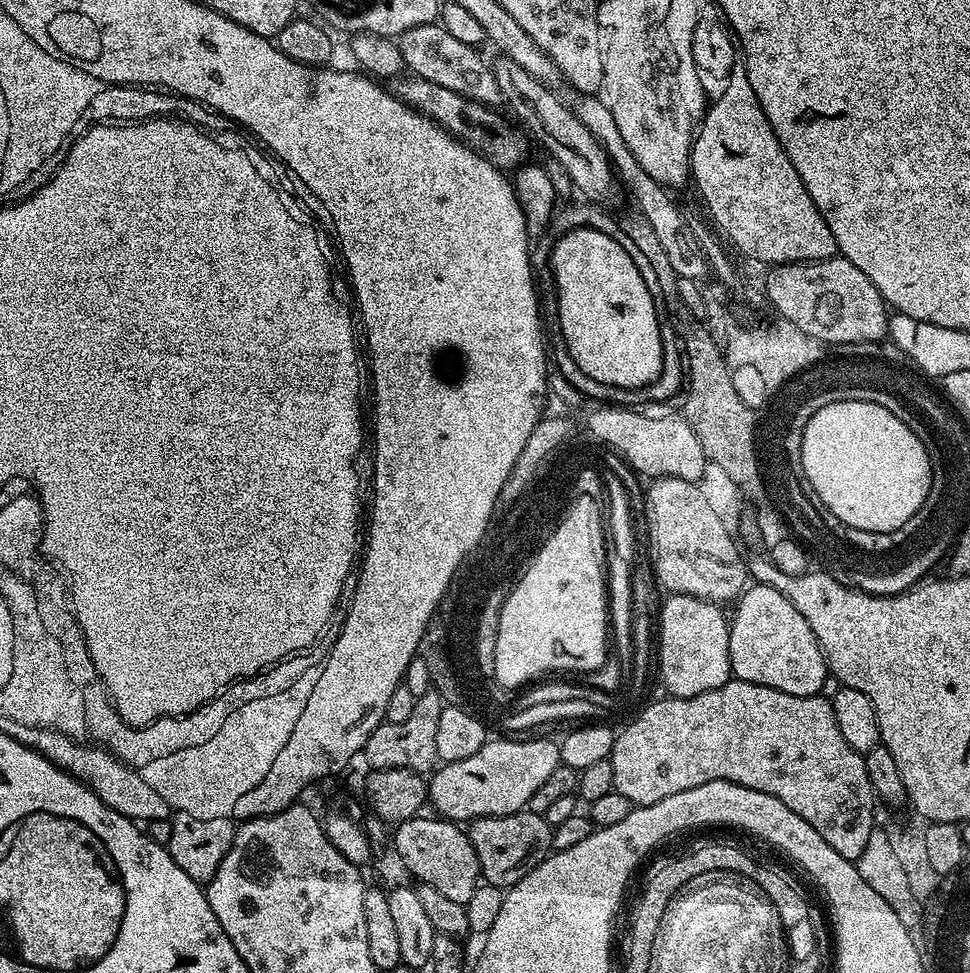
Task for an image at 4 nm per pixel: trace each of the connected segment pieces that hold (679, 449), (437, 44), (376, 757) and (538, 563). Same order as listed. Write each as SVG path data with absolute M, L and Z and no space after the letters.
M596 406L586 419L586 428L611 439L612 448L638 474L648 478L669 476L693 482L699 481L706 461L698 434L688 425L683 415L647 416L644 412L631 412L625 406Z
M433 22L412 27L398 38L396 45L403 56L405 67L413 75L434 82L444 89L454 90L467 97L469 101L481 103L490 108L505 103L491 65L484 62L473 45L451 37L450 32L446 31L442 24Z
M433 690L416 697L416 705L410 713L410 718L403 722L385 722L380 724L374 734L364 744L363 759L368 759L368 768L409 768L421 774L428 774L437 767L438 745L434 738L438 735L438 718L445 705L440 693Z
M578 497L573 501L576 508L572 509L572 515L565 520L563 527L549 531L546 536L548 544L544 544L536 552L536 557L528 564L528 569L524 572L524 577L517 579L513 583L511 592L505 600L505 604L500 611L500 621L498 622L498 642L494 646L494 674L501 687L507 690L523 689L541 678L547 677L547 672L596 672L604 664L604 659L610 651L610 625L609 608L606 591L606 561L604 562L604 544L606 548L606 524L602 519L600 508L597 504L597 497Z

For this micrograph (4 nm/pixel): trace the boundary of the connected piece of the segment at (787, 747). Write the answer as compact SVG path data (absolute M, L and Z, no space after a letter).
M729 678L722 686L718 686L714 690L706 690L697 696L672 696L664 701L651 701L646 704L645 708L624 729L619 729L610 757L614 766L614 790L618 794L622 794L622 798L630 798L633 806L650 806L654 802L662 802L662 798L670 798L670 794L678 794L682 790L694 790L694 786L702 786L706 782L725 780L731 784L758 790L762 794L770 794L774 798L778 798L778 802L782 802L782 806L790 806L790 810L794 810L794 814L798 814L798 818L802 818L802 822L814 826L814 830L818 830L818 834L822 834L823 840L834 850L838 850L838 854L842 854L842 858L855 862L862 854L862 850L866 850L866 842L870 838L873 828L878 824L878 820L876 820L878 797L866 774L864 756L855 752L838 730L838 721L834 718L832 701L827 695L795 696L786 694L782 690L774 690L770 686Z

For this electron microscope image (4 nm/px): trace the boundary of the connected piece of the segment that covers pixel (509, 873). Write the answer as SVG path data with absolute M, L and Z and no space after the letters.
M527 810L505 816L483 816L471 821L466 831L474 846L474 852L478 854L478 866L483 883L505 890L517 884L553 851L552 830L553 825L543 816Z

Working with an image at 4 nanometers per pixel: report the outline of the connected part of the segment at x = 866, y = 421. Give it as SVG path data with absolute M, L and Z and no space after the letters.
M866 401L834 402L812 415L804 427L802 466L807 487L809 484L821 501L816 500L846 526L867 532L893 532L902 522L914 518L918 506L926 502L932 481L930 458L923 442L890 410Z

